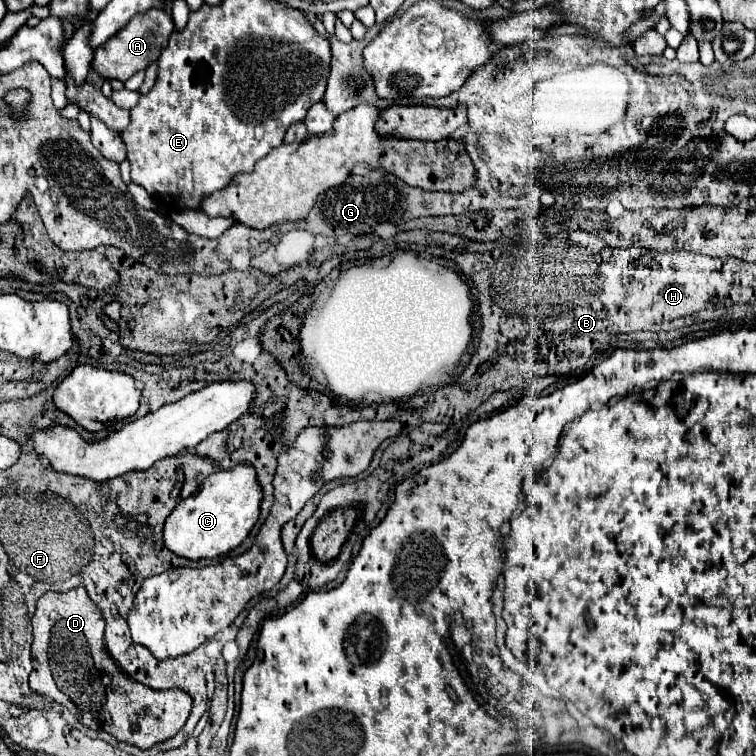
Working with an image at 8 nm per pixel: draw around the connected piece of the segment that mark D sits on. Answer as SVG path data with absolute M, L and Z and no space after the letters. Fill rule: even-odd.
M75 587L65 593L53 593L53 591L45 593L35 605L31 625L33 625L33 647L31 647L33 671L29 675L31 689L47 695L47 681L45 681L45 657L47 657L51 677L55 681L55 687L59 689L59 695L53 697L53 701L73 709L83 725L95 731L107 731L119 741L125 741L141 749L149 749L159 741L171 739L185 725L191 713L191 697L181 689L155 691L131 679L123 669L119 669L119 665L107 653L103 641L103 629L105 629L103 613L89 599L85 587ZM65 667L71 669L71 685L69 685L71 691L67 693L65 693L67 687ZM55 677L63 679L63 687L59 687Z

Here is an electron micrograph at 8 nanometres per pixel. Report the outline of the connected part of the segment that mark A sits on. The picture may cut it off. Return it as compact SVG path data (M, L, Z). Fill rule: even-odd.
M153 7L151 13L137 13L135 17L131 17L131 21L115 37L111 37L111 41L103 43L95 51L95 57L91 61L91 67L103 79L127 81L133 73L147 69L151 63L155 63L159 59L159 53L167 47L169 35L173 31L175 31L173 19L171 19L171 15L165 9Z

